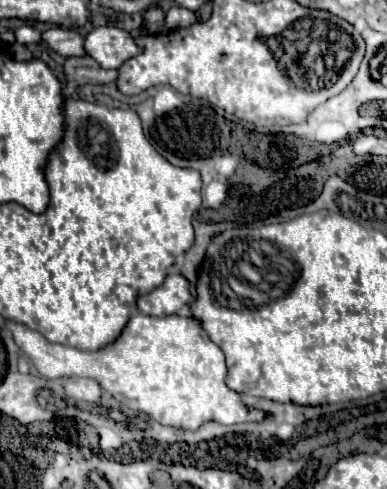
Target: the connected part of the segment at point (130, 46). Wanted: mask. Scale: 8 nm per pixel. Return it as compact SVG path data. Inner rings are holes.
M98 26L84 36L84 52L94 58L100 68L120 68L120 64L140 50L132 36L118 26Z

